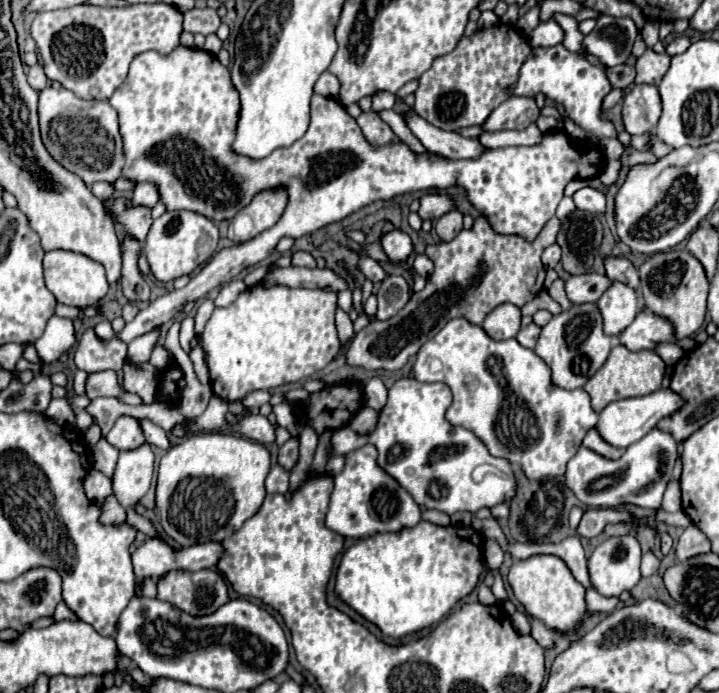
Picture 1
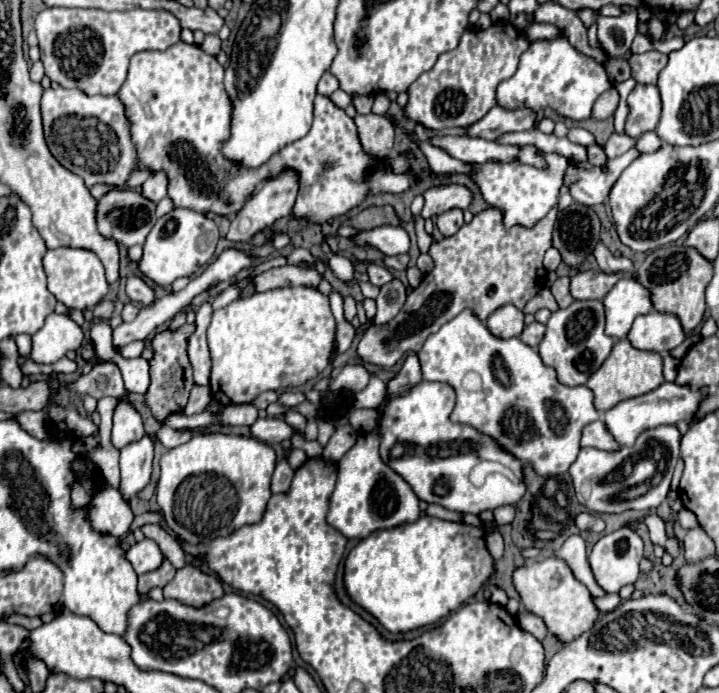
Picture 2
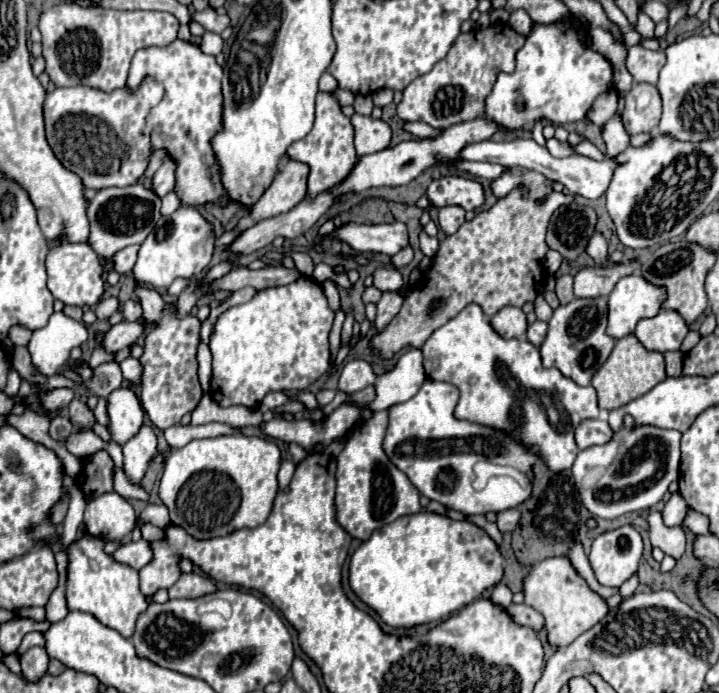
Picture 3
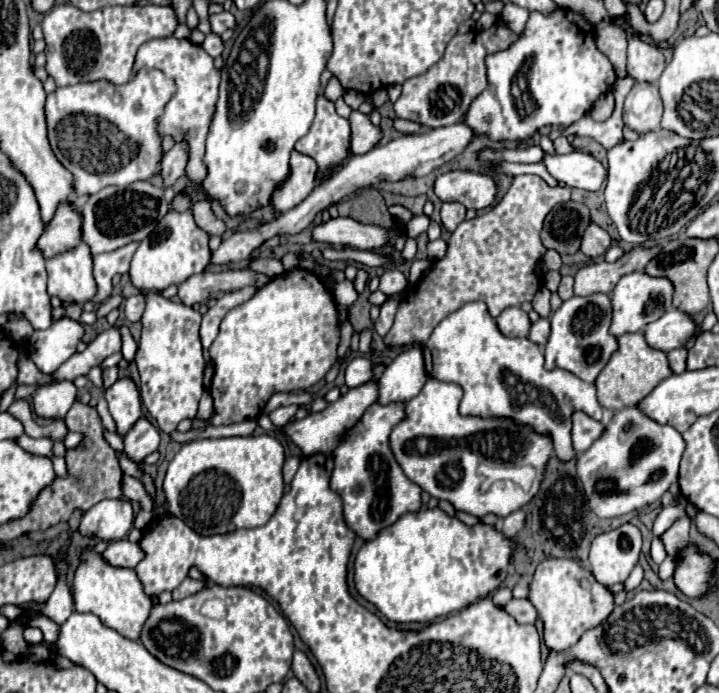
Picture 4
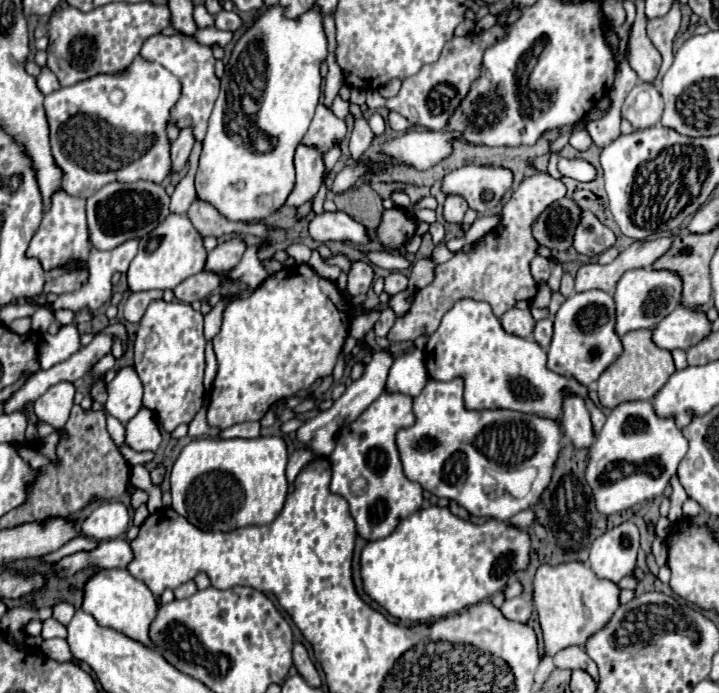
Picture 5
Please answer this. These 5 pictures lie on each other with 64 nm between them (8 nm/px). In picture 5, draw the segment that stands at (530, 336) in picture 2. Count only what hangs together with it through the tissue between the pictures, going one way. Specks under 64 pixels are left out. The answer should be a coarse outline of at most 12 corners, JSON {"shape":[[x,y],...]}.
{"shape":[[538,320],[532,338],[544,350],[552,342],[552,320]]}

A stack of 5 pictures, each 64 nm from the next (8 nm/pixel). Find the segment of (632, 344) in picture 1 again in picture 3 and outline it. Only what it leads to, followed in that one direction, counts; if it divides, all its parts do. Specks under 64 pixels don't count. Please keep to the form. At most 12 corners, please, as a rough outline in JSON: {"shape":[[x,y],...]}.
{"shape":[[678,312],[640,320],[634,336],[648,350],[678,350],[688,334]]}

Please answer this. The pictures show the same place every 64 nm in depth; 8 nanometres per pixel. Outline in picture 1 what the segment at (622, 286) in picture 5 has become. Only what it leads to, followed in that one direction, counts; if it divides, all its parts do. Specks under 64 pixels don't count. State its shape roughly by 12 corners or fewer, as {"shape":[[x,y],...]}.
{"shape":[[624,282],[598,300],[604,332],[618,336],[640,312],[638,292]]}

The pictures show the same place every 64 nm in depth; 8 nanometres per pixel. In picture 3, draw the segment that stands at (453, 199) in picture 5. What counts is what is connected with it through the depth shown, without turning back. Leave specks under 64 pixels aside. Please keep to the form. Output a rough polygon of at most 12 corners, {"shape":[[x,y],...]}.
{"shape":[[442,206],[438,226],[454,234],[464,224],[464,208]]}

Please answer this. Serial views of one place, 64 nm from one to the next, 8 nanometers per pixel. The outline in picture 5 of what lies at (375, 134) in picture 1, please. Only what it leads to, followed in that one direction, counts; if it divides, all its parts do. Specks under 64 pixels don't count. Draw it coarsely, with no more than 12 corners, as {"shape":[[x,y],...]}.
{"shape":[[350,104],[356,118],[350,136],[350,154],[358,160],[374,136],[368,122],[360,118],[360,108]]}

